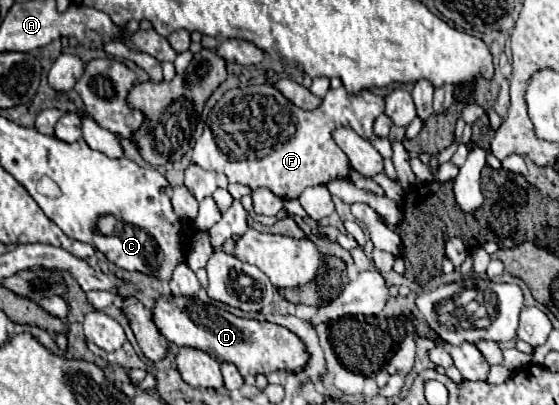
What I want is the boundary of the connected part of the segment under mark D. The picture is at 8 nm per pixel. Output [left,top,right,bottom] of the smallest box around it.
[152,297,308,377]

